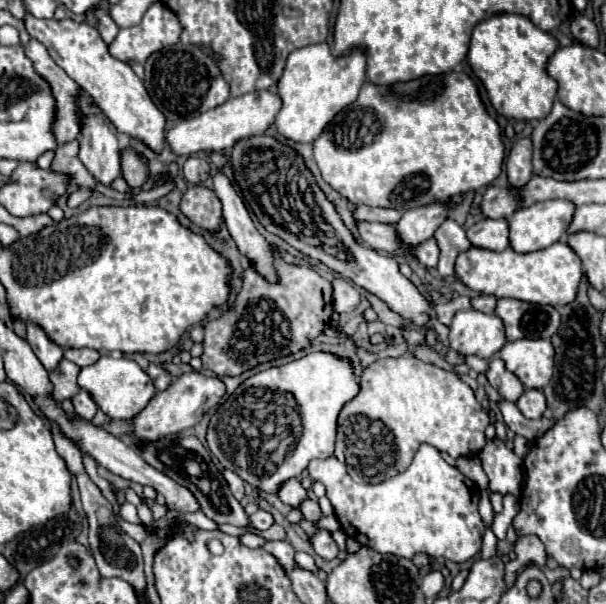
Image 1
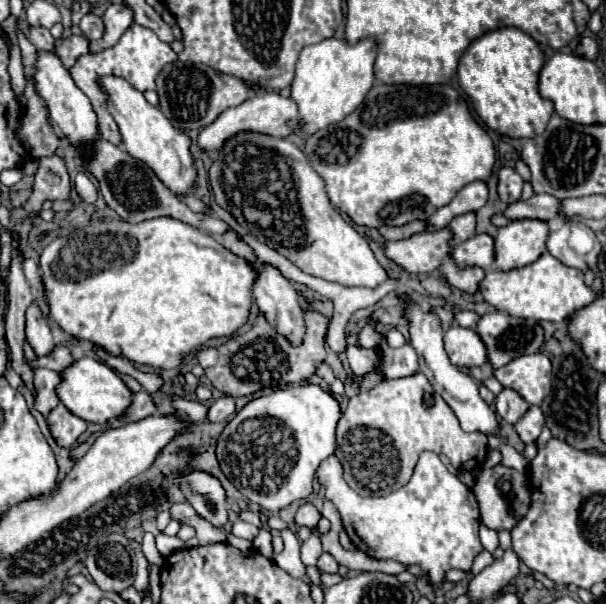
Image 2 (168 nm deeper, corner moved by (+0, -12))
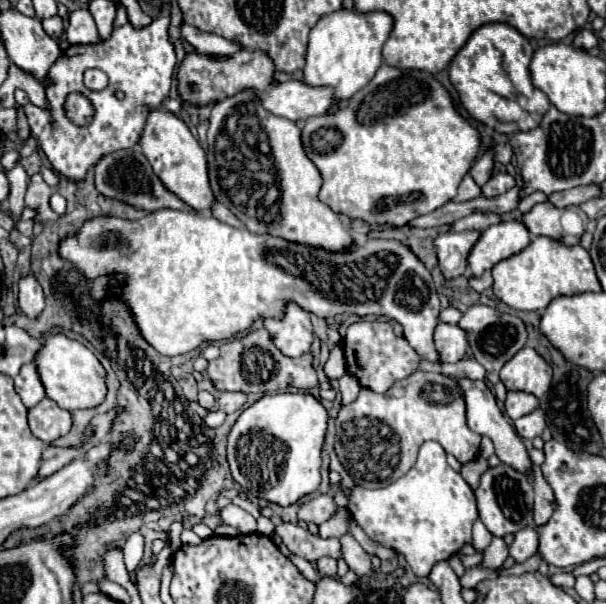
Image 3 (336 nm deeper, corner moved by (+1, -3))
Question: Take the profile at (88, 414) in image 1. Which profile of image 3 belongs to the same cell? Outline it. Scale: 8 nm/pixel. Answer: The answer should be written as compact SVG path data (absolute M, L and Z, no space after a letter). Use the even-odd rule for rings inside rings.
M45 397L29 409L29 429L43 443L53 443L71 429L71 413Z

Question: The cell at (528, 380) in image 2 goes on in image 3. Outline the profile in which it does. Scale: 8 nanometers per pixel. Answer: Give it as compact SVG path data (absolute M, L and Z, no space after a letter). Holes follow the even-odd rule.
M523 347L501 369L501 381L507 391L525 391L535 397L543 397L551 385L551 367L531 347Z

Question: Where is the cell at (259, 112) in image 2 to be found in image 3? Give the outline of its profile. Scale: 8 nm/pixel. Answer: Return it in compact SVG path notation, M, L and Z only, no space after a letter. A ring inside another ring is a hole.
M295 79L287 83L275 83L259 97L267 111L291 121L323 115L335 101L331 87L309 87L307 83Z

